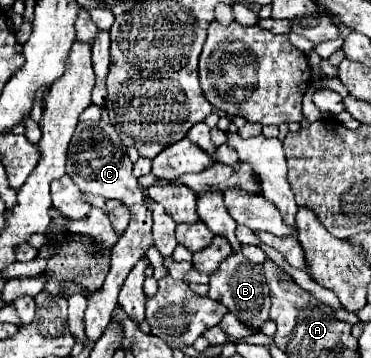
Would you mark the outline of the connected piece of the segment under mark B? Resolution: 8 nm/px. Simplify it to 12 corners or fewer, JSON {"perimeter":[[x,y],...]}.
{"perimeter":[[232,253],[208,297],[258,331],[268,319],[262,265]]}

